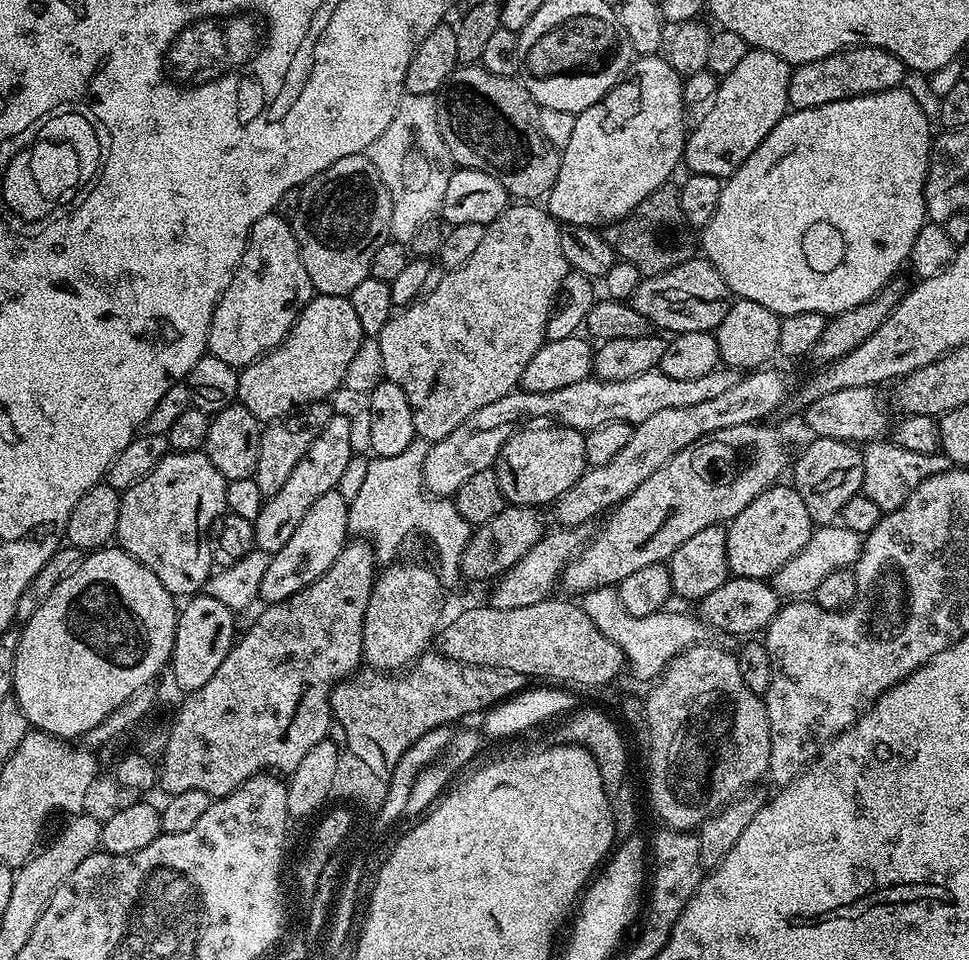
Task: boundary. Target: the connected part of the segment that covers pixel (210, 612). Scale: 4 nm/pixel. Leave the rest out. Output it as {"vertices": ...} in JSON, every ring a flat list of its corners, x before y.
{"vertices":[[197,594,187,601,188,604,179,609,176,618,176,633,174,634,174,646,172,647,172,658,170,661,170,673,172,680,181,688,181,693,200,692,210,678,214,678,218,666,226,662,226,654,230,654,233,644,238,639,238,628,236,632,237,613,230,610,230,606,218,602,218,598,210,598,206,594]]}

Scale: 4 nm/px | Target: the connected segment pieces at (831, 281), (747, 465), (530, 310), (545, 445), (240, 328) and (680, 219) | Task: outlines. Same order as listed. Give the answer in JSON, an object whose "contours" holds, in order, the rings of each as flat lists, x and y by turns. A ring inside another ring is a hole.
{"contours":[[[901,86,846,98,842,102,830,102,826,106,789,111,774,126,774,130,770,130,770,134,762,138,754,154,750,154,750,158,746,158,746,162,738,166,733,176,723,181,718,210,714,210,714,218,710,218,710,222,702,229,702,256,716,267,718,274,722,274,733,297,758,302,781,318,807,312,817,312,831,318,839,312,854,310,854,306,862,306,862,302,874,298,885,286,892,283,899,273,896,271,903,264,905,267,906,261,911,257,914,238,918,238,918,230,922,230,926,223,924,179,928,177,928,154,934,139,934,132,928,129,928,116,924,113,923,106,916,101,915,94,906,89,907,87]],[[757,422,754,424,743,424,742,426,730,426,726,430,718,430,714,434,704,436,698,442,686,446,662,470,650,474,630,498,626,498,621,504,607,513,603,521,604,529,596,537,589,539,581,548,580,552,564,568,562,577,562,588,568,592,583,594,595,588,607,588,618,586,634,570,642,570,642,566,654,566,671,560,674,550,687,542,692,535,698,534,698,530,706,530,706,526,715,524,727,525,758,494,765,492,781,479,780,476,790,464,788,452,784,449,784,440,771,428,768,422]],[[536,202,513,203,505,208,504,213,494,223,485,227,482,242,478,245,478,250,474,250,470,262,466,262,458,269,445,271,444,277,437,284,435,281,423,295,413,300,411,304,401,307,386,322,386,326,382,326,378,339,382,350,383,379,394,382,394,386,402,386,402,390,406,394,406,402,410,402,414,430,419,439,435,442,446,438,446,434,458,430,458,426,462,426,462,422,466,422,466,418,470,418,470,414,482,410,482,406,490,406,490,402,498,402,498,398,517,391,522,378,522,370,526,370,530,358,534,358,534,354,545,342,544,331,548,316,552,312,552,301,555,300,558,290,562,286,562,278,566,278,566,274,570,270,566,258,562,254,560,229,561,225,553,218,547,207]],[[525,426,504,443,494,471,498,486,502,486,502,494,509,505,545,506,544,504,551,505,562,494,566,494,570,486,574,486,574,482,582,478,587,467,584,433,577,428]],[[279,214,258,218,258,222,254,222,250,230,248,245,236,273,232,276,230,286,216,303,208,331,208,352,222,358,222,362,237,370,245,368,247,364,253,364,284,342,298,313,312,301,313,295,314,289,300,260,300,247,296,235,292,232,291,223]],[[669,182,662,185,654,194,642,198,633,212,624,217,620,228,620,248,618,244,618,256,625,264,638,266,638,270,644,276,657,276,666,270,674,270,678,265,693,259,698,252,698,240,691,236,693,233,680,232,680,227,685,227,686,221,682,214,682,202,680,201,680,189,675,183]]]}

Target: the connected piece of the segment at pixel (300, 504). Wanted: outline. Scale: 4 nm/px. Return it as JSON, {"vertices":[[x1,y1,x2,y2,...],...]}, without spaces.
{"vertices":[[334,414,330,422,326,422,324,429,316,435,302,462,294,466,294,471,290,473,290,478,286,478,282,490,265,499,262,510,254,521,256,548,269,554,282,550,282,546,286,546,287,540,293,536,298,522,306,518,306,510,310,510,310,506,314,506,314,502,318,502,322,494,339,489,340,479,346,471,346,462,350,462,353,455,352,424,346,417]]}

